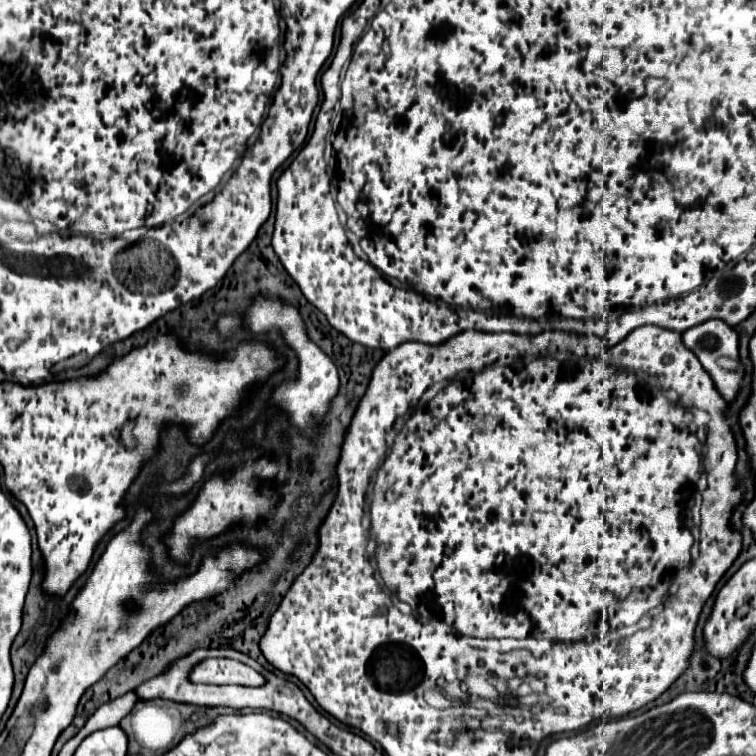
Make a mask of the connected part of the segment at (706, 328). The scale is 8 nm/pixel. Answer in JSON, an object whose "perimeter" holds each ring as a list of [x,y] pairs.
{"perimeter":[[[705,321],[701,325],[695,325],[683,333],[683,343],[697,355],[701,365],[707,369],[711,379],[715,381],[715,387],[721,391],[721,395],[727,401],[735,401],[741,391],[741,363],[739,363],[739,335],[733,327],[729,327],[725,321]]]}

